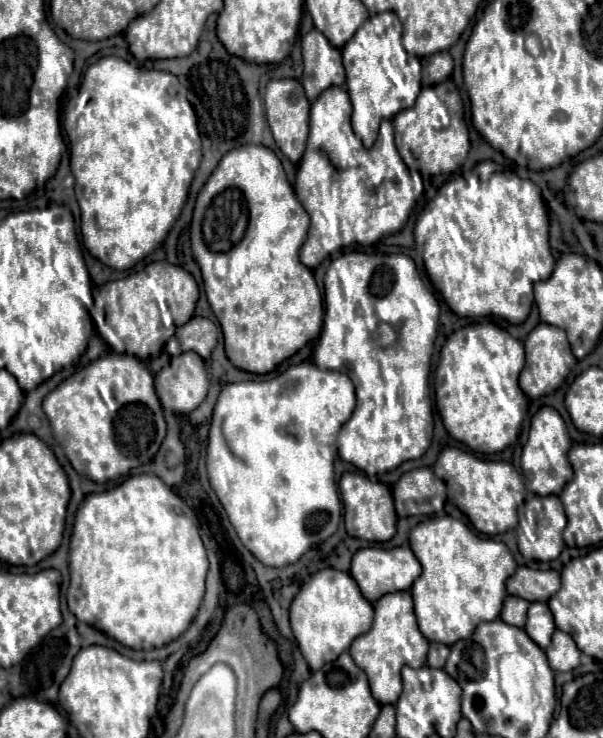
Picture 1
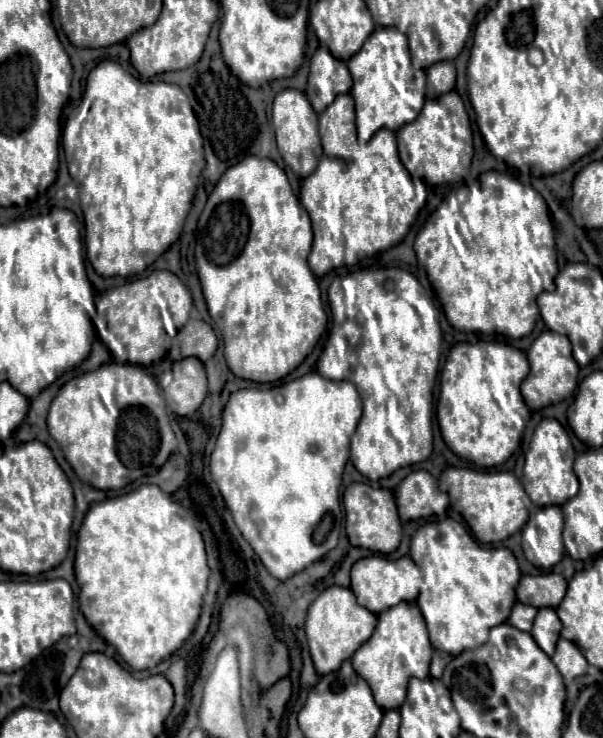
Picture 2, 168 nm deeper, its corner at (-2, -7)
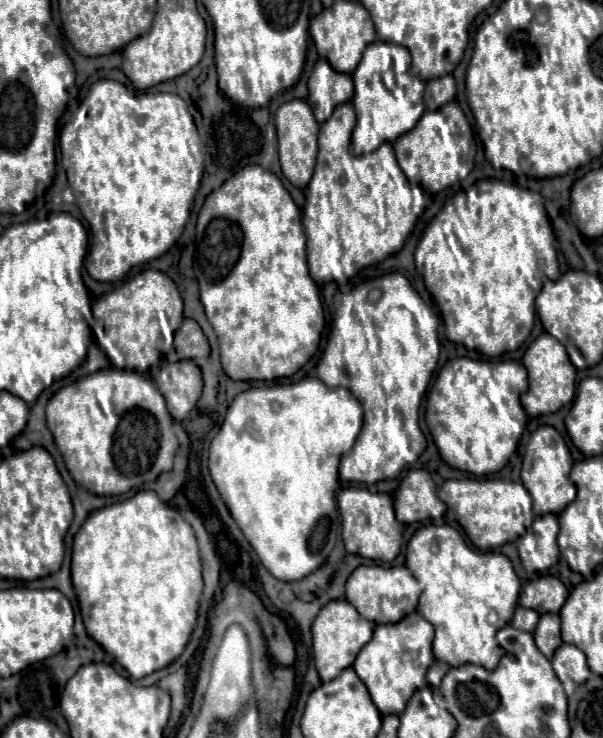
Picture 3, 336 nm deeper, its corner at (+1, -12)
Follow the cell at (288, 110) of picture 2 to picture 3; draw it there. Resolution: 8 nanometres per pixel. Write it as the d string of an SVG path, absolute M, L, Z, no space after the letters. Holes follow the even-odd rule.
M290 100L290 102L282 104L276 110L274 120L276 120L276 132L278 132L278 154L280 154L282 172L294 186L306 188L312 178L316 154L318 154L318 146L316 146L318 122L304 100Z

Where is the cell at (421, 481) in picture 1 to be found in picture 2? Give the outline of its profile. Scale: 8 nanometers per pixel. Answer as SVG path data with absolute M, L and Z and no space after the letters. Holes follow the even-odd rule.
M427 471L409 473L395 491L401 521L441 517L449 507L449 497L439 491L437 481Z

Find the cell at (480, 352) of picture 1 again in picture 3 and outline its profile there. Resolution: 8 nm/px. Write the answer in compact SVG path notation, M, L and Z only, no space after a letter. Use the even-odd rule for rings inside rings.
M456 358L450 360L438 374L426 402L426 424L438 446L442 460L458 470L484 476L498 472L506 466L514 454L518 440L524 432L528 416L520 404L520 396L528 390L528 378L524 366L514 360L472 360Z

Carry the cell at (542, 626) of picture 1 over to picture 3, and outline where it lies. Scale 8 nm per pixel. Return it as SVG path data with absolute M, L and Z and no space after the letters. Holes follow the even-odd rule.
M544 614L544 616L540 616L540 622L538 622L536 630L534 630L534 640L536 640L536 646L540 648L540 652L548 660L552 660L552 654L562 644L558 614Z

